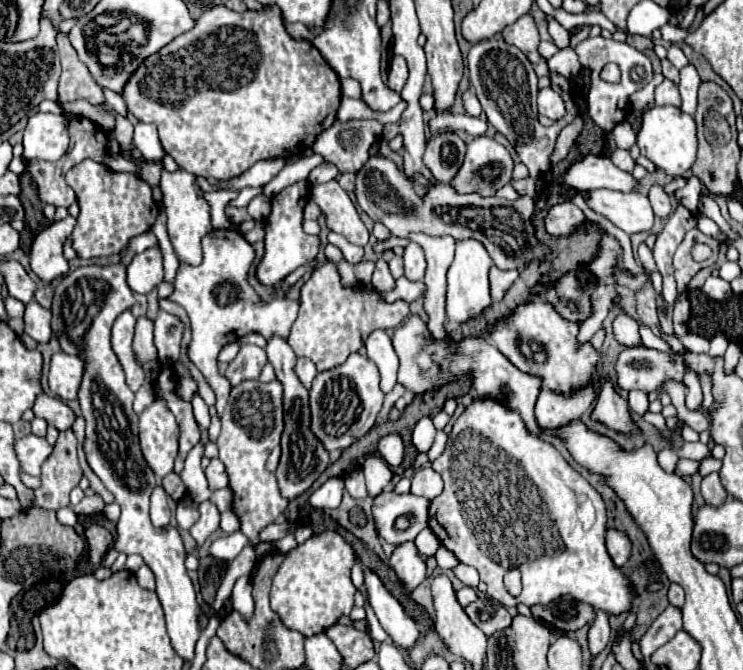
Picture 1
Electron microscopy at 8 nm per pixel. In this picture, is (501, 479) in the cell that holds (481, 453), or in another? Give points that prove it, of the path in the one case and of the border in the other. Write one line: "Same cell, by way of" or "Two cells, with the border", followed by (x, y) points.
Same cell, by way of (492, 467)

